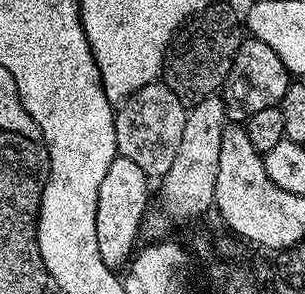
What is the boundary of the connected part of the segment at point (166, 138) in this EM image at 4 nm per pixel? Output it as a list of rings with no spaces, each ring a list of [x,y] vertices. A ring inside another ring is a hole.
[[[155,81],[122,101],[115,113],[115,149],[132,160],[149,178],[162,178],[173,164],[181,144],[188,109],[167,84]]]

